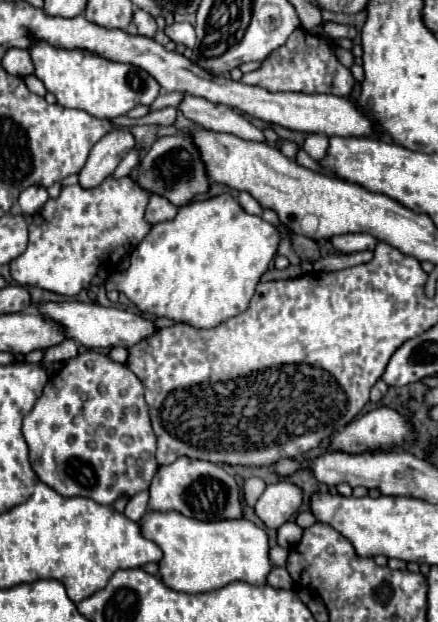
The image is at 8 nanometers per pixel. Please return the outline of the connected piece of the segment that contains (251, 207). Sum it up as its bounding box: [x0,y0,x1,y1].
[238,192,262,214]

